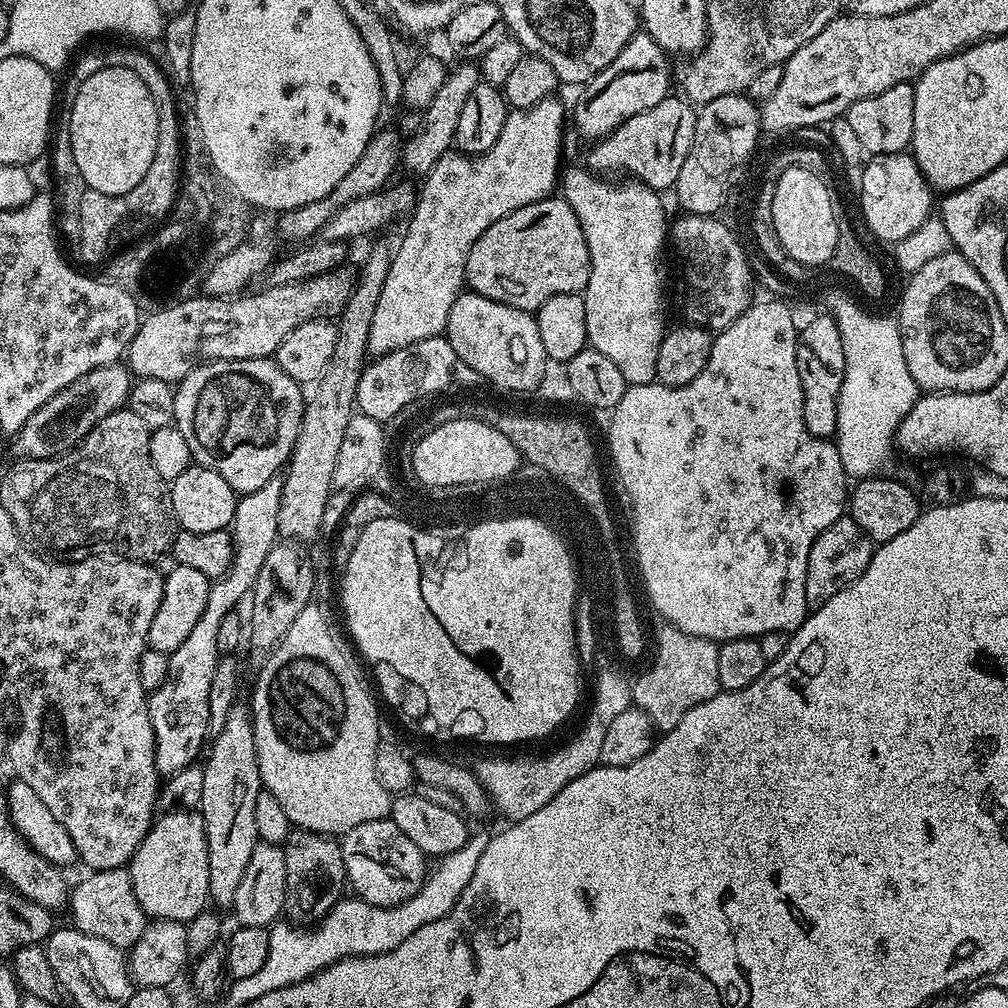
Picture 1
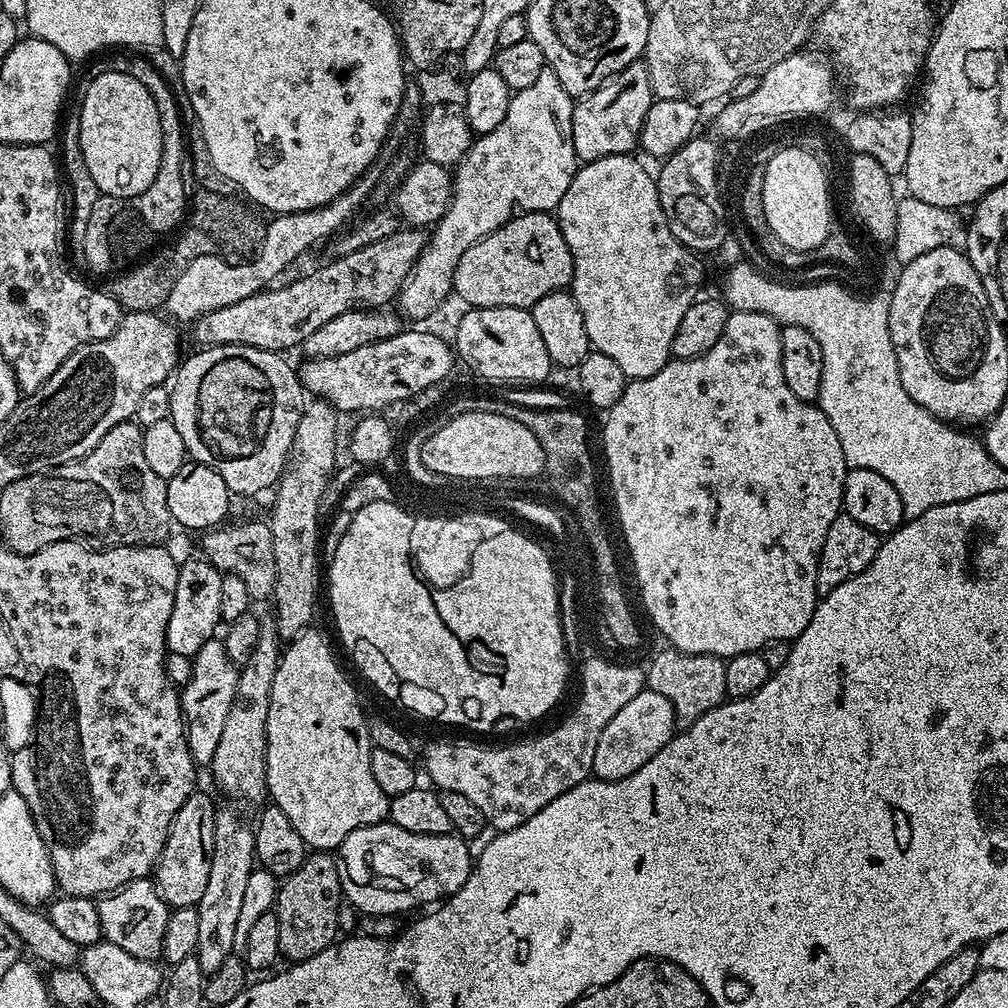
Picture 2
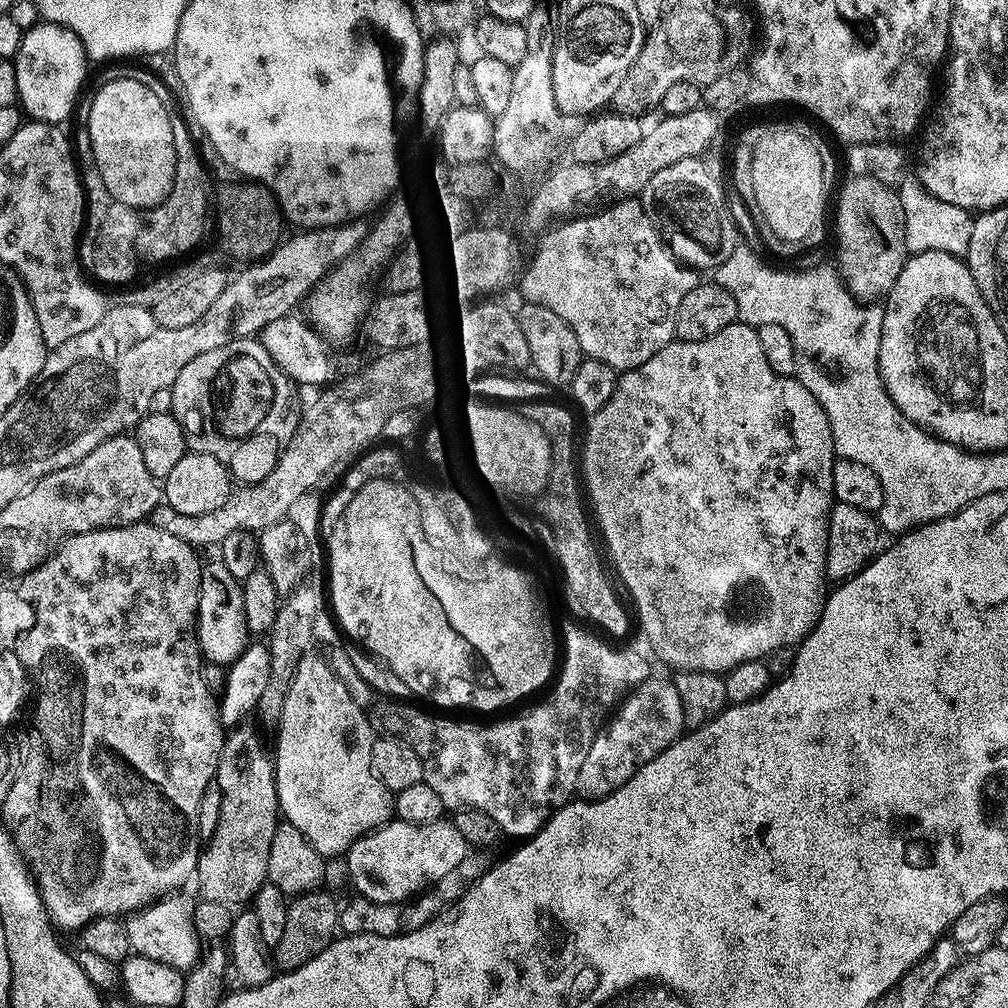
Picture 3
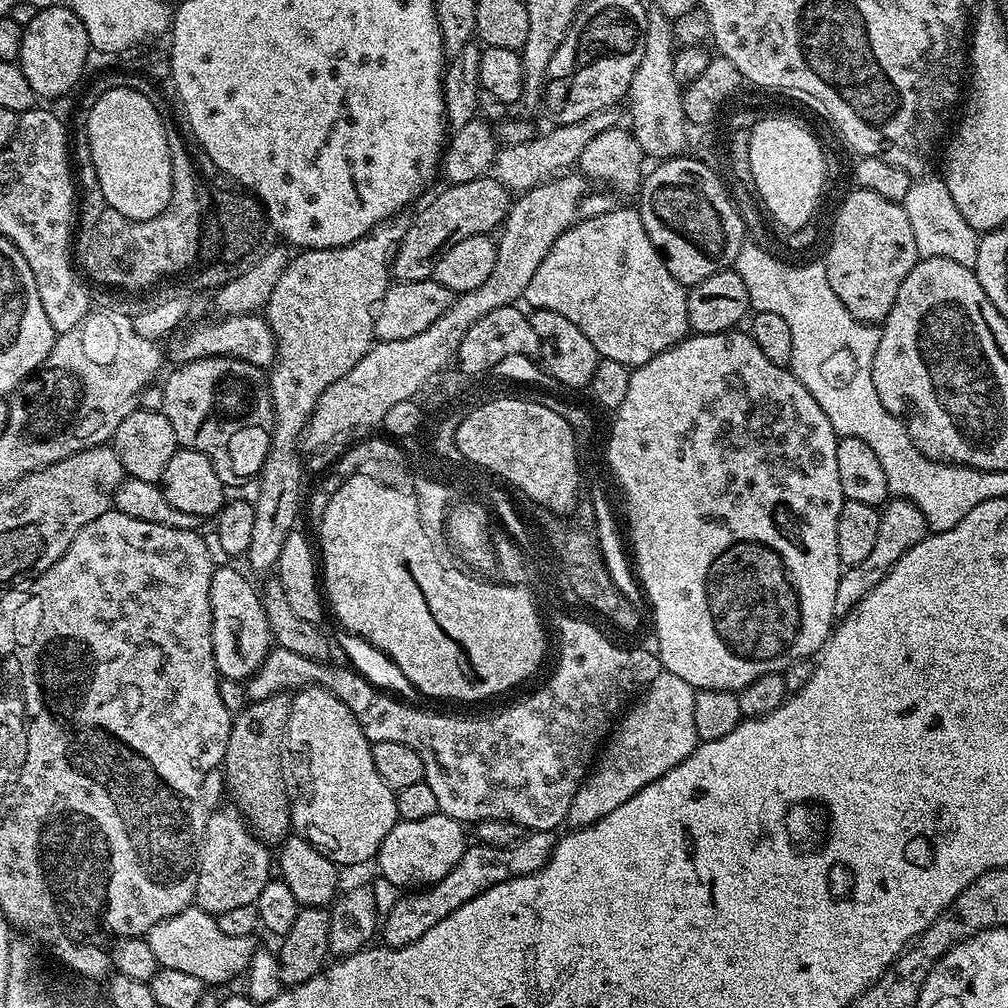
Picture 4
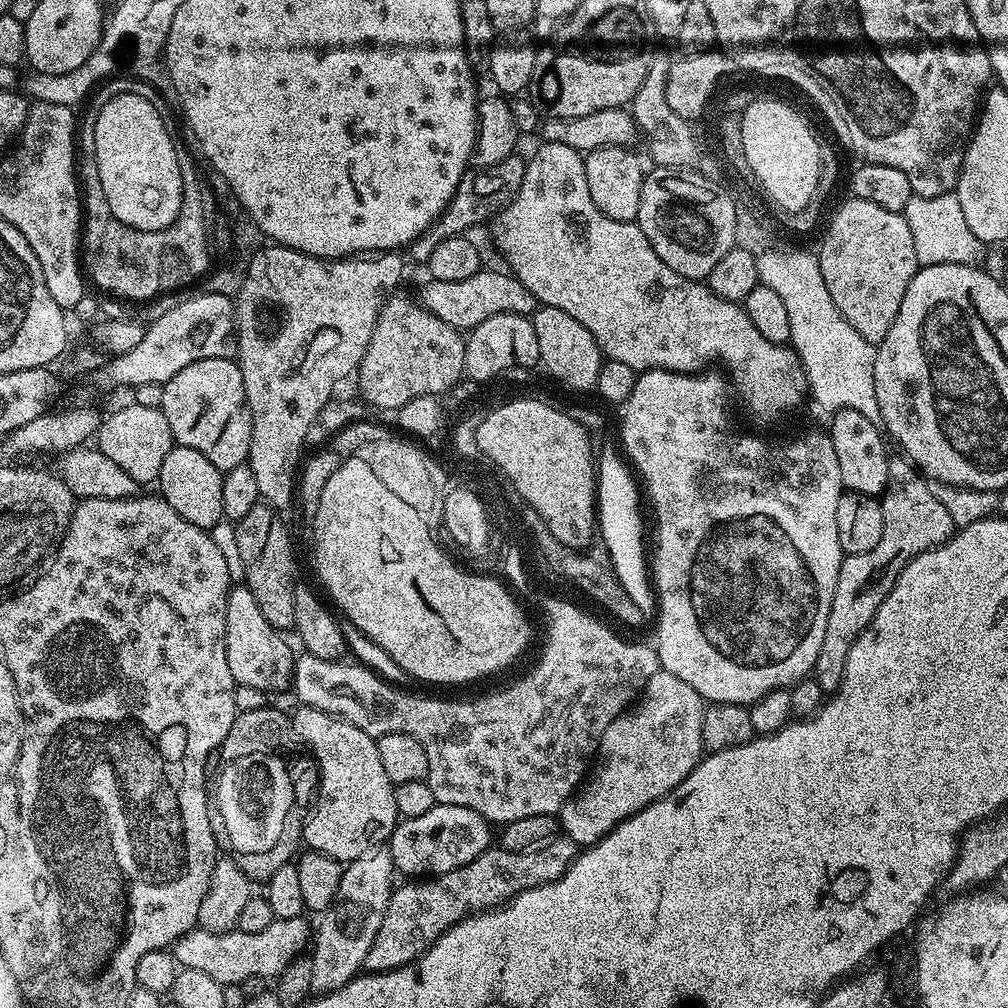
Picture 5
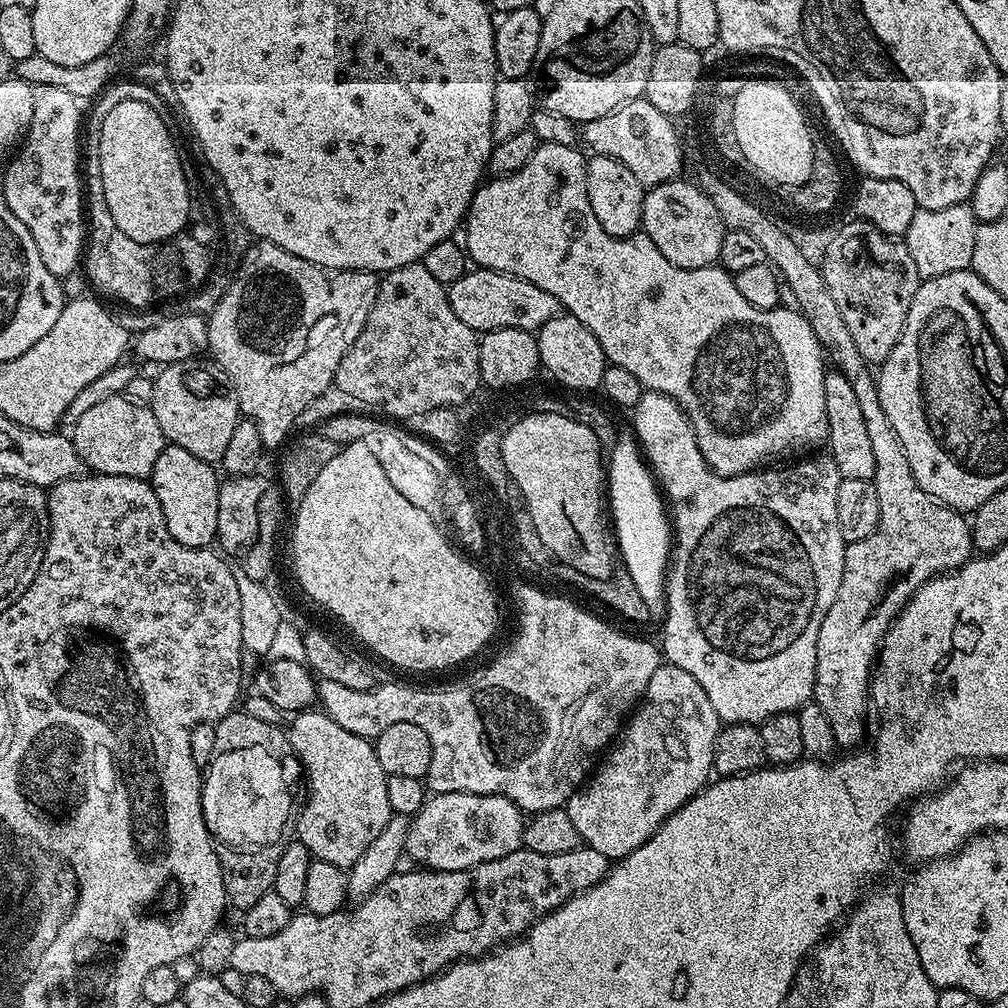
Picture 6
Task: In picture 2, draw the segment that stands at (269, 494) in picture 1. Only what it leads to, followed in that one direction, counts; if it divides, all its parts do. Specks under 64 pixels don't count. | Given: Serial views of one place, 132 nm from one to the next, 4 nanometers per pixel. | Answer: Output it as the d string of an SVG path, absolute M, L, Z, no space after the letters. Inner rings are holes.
M210 639L202 650L196 652L192 673L180 692L180 711L184 713L188 749L197 765L211 765L214 750L218 750L218 742L222 738L222 726L226 726L226 714L230 714L230 706L234 702L239 677L237 665L226 654L223 639Z

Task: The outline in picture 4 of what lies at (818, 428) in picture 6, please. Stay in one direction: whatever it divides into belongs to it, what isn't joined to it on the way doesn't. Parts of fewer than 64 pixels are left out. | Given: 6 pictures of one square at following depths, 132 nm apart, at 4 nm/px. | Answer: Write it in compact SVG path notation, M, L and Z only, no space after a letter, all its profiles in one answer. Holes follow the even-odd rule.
M632 207L607 212L589 216L561 233L542 266L534 270L534 278L530 278L530 286L526 286L522 300L528 303L529 309L554 310L554 314L570 318L570 322L590 338L597 357L622 362L629 369L641 368L650 358L673 348L689 335L688 293L685 285L679 284L674 274L670 274L654 242L650 242L639 211Z

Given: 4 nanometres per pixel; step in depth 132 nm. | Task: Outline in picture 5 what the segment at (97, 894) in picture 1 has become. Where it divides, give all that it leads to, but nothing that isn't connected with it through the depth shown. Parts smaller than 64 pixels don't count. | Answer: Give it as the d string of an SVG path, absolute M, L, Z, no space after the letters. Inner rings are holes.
M304 916L273 919L266 930L258 930L258 934L230 931L226 933L208 933L193 930L186 933L174 945L176 963L180 968L202 970L202 974L210 974L214 982L219 984L241 984L246 978L275 978L286 966L290 966L297 956L301 955L310 944L310 924Z

